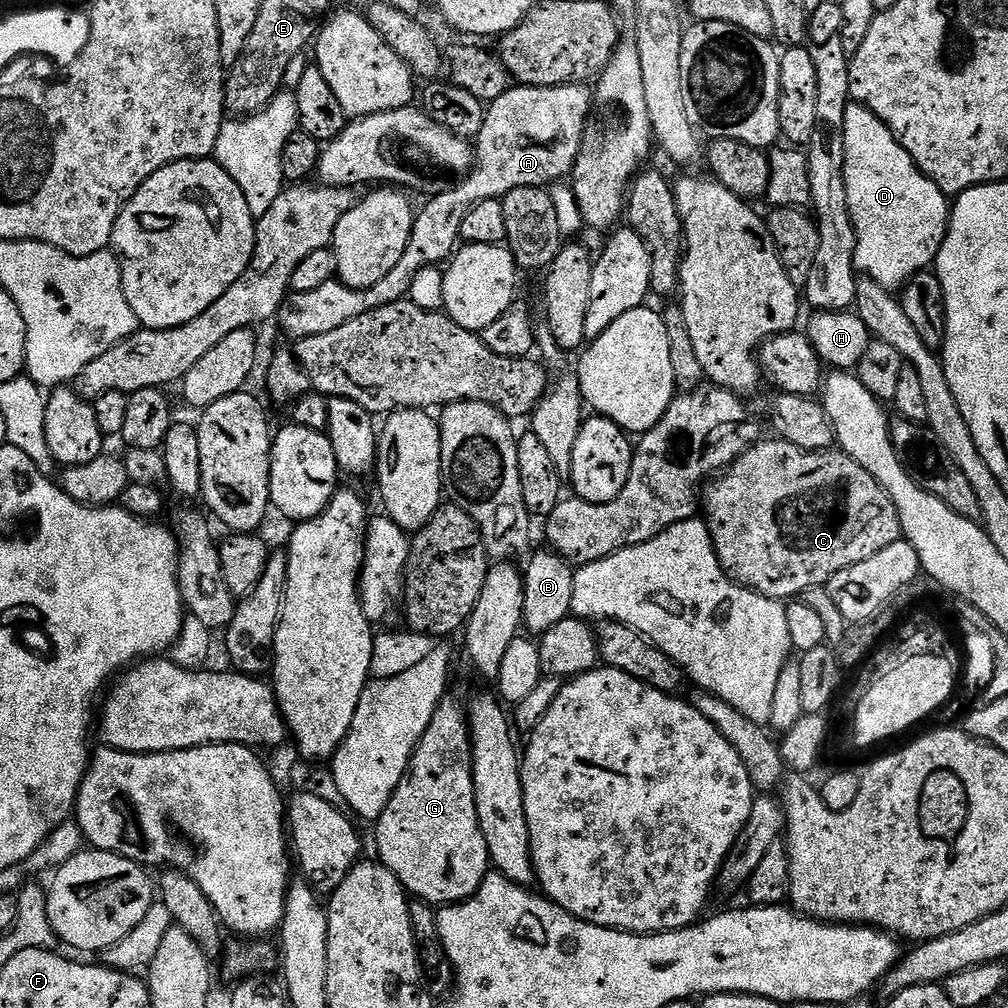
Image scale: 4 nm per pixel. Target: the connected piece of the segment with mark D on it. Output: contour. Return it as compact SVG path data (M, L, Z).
M855 102L849 103L844 123L844 177L846 178L846 202L856 235L856 267L867 279L889 290L903 289L919 272L931 269L936 256L942 250L942 242L948 233L950 200L906 154L894 134L868 108Z

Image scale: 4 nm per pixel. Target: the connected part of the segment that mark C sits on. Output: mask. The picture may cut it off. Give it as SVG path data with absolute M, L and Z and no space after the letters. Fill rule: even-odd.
M764 438L753 444L730 465L727 471L717 475L703 489L702 516L708 525L708 533L714 542L714 550L718 554L718 562L722 566L725 576L729 576L736 584L741 584L744 588L749 588L750 591L762 594L766 598L788 602L793 598L800 598L812 587L827 585L828 580L834 578L834 574L838 574L838 570L858 566L858 562L866 562L866 558L874 558L874 554L878 554L878 550L886 550L886 546L901 539L898 510L894 506L890 494L886 494L886 490L882 490L882 486L878 486L874 474L866 474L866 470L862 470L862 466L858 466L858 462L854 462L854 458L850 458L839 450L807 452L785 440L771 439Z

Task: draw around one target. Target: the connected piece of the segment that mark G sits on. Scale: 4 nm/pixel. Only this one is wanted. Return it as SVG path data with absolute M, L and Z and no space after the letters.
M445 698L438 706L438 710L434 710L434 718L430 718L430 726L426 726L426 734L422 734L422 738L412 755L412 760L408 763L408 769L402 778L402 782L398 782L386 810L379 820L375 821L374 828L376 828L376 848L380 851L380 856L378 855L379 863L385 864L400 880L400 885L404 888L405 893L411 894L415 899L424 900L427 904L433 906L447 906L458 904L461 900L469 900L480 888L480 883L484 881L485 876L490 871L490 861L486 838L482 838L482 830L478 826L478 810L474 806L472 740L468 736L468 713L463 703L460 705L458 701L452 700L452 698Z

